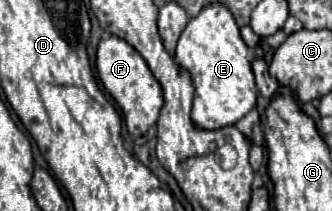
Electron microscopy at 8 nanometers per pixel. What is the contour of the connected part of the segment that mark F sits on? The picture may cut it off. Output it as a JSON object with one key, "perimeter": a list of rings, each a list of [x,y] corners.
{"perimeter":[[[110,35],[110,37],[104,37],[98,45],[96,69],[98,69],[98,77],[104,83],[106,91],[122,107],[128,133],[132,137],[146,135],[158,121],[160,109],[164,105],[164,93],[156,77],[152,75],[150,67],[142,59],[142,55],[132,45],[128,45],[124,39]]]}

